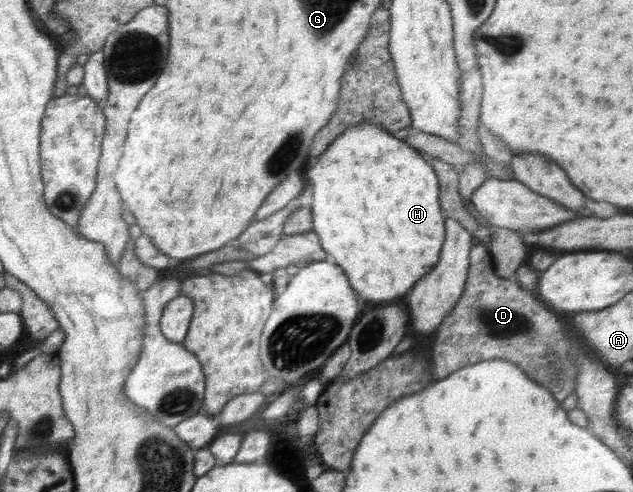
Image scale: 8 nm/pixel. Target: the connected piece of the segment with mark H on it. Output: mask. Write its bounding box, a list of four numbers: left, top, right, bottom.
[302,122,445,305]

